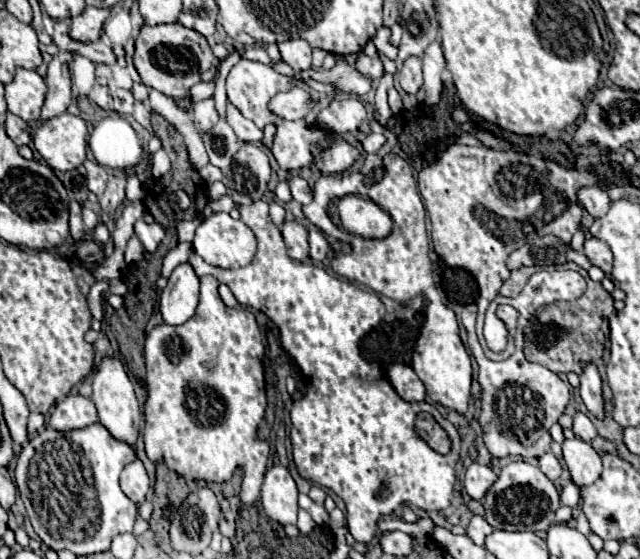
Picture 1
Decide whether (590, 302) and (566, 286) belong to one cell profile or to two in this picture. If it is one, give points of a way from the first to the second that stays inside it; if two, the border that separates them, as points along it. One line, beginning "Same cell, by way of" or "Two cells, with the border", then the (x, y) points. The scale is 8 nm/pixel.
Two cells, with the border (550, 306), (560, 302), (576, 301), (585, 293), (585, 278), (573, 268)

